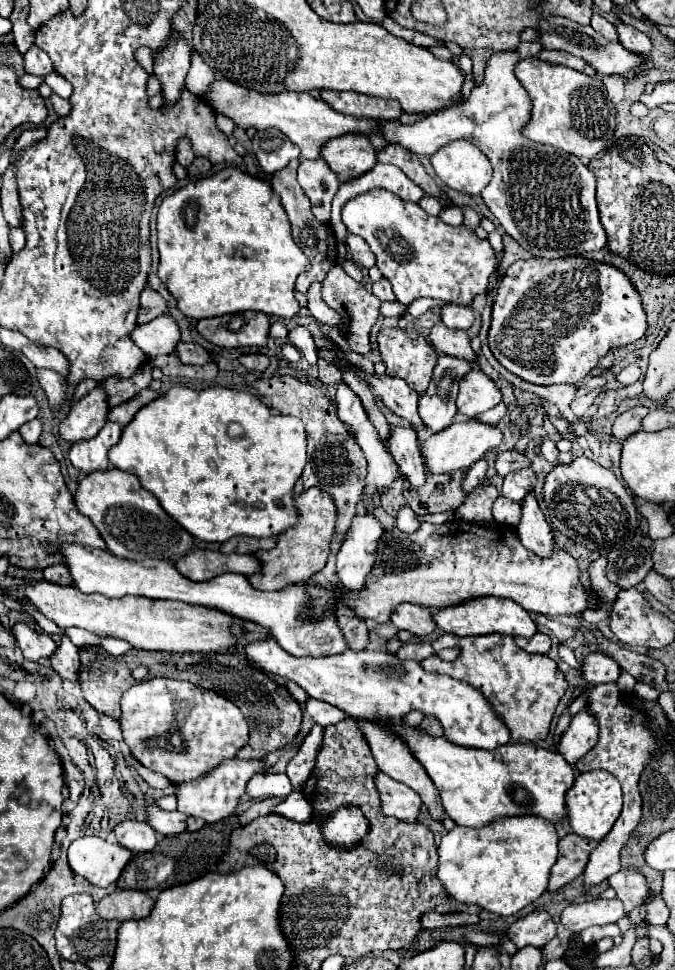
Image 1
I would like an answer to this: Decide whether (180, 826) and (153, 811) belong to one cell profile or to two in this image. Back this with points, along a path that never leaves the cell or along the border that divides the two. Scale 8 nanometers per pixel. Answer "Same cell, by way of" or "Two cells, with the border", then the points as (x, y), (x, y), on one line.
Same cell, by way of (166, 826)

